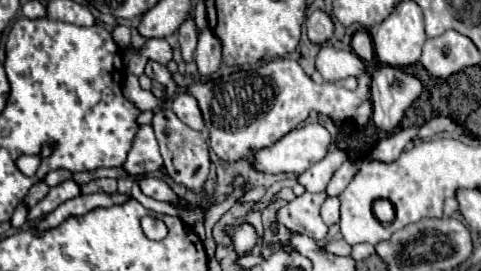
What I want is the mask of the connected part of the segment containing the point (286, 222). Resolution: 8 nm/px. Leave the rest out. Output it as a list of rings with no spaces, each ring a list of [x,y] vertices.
[[[326,191],[322,193],[304,193],[296,197],[294,201],[286,203],[284,207],[278,209],[276,221],[290,231],[304,233],[316,241],[322,241],[328,233],[328,227],[324,225],[320,217],[320,205],[326,199]]]

